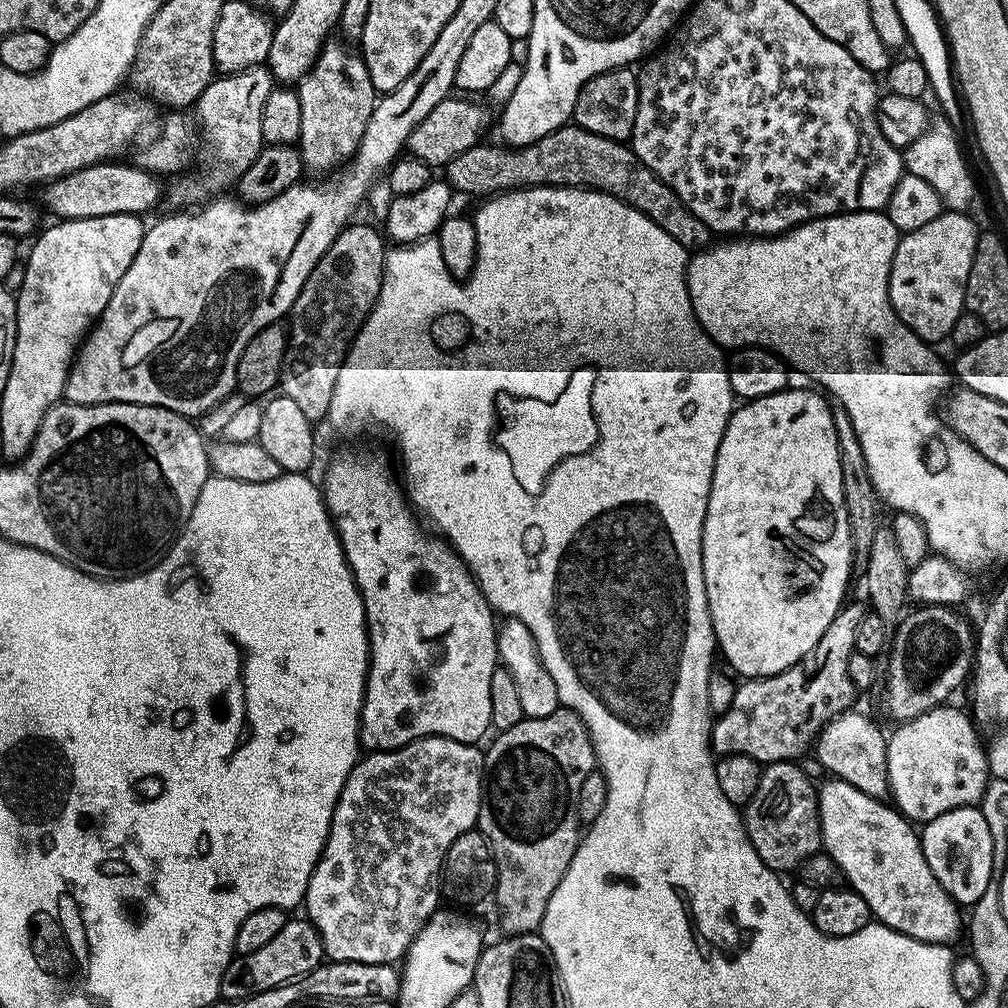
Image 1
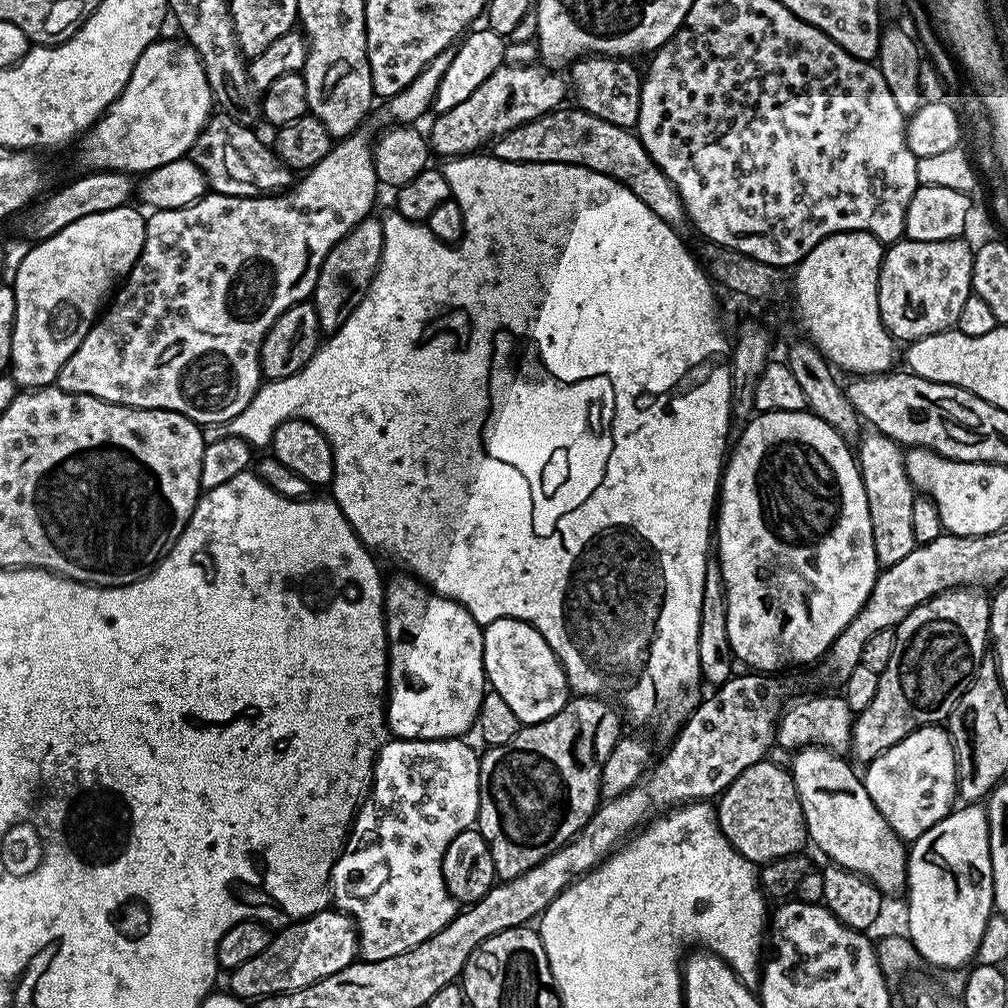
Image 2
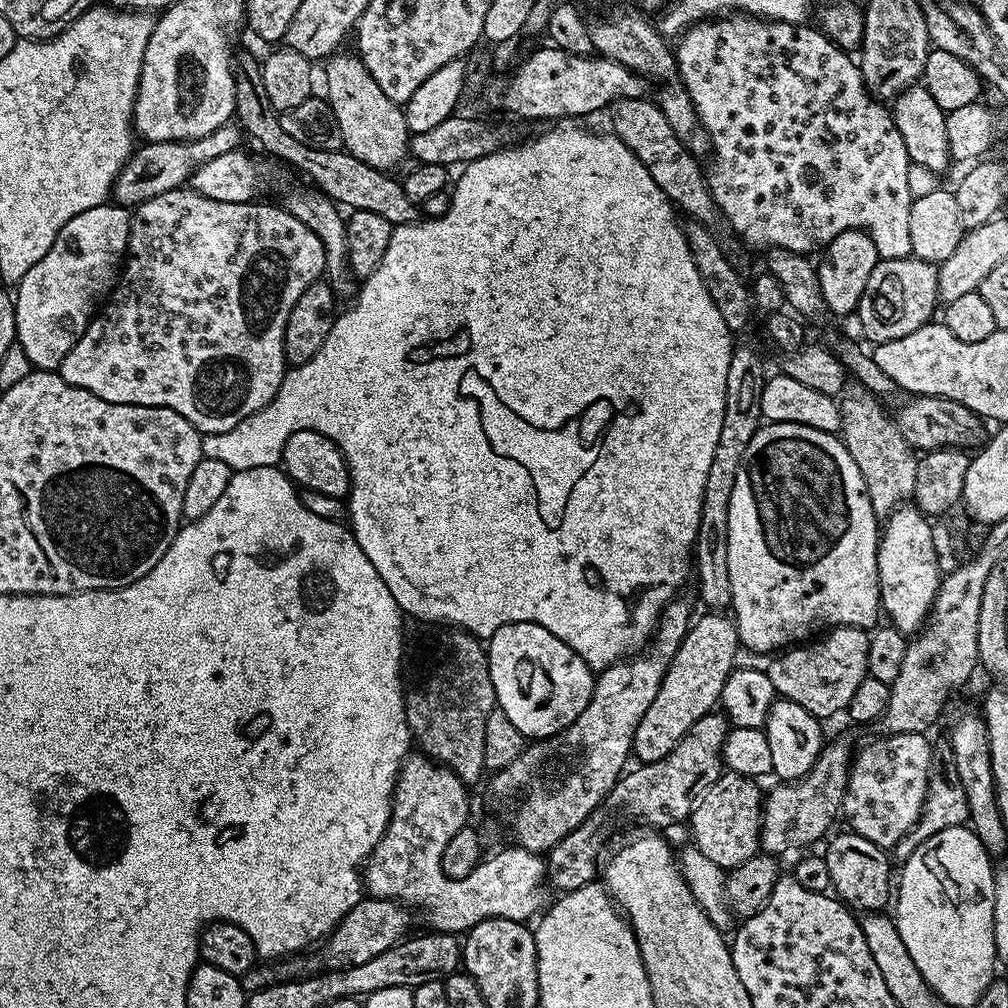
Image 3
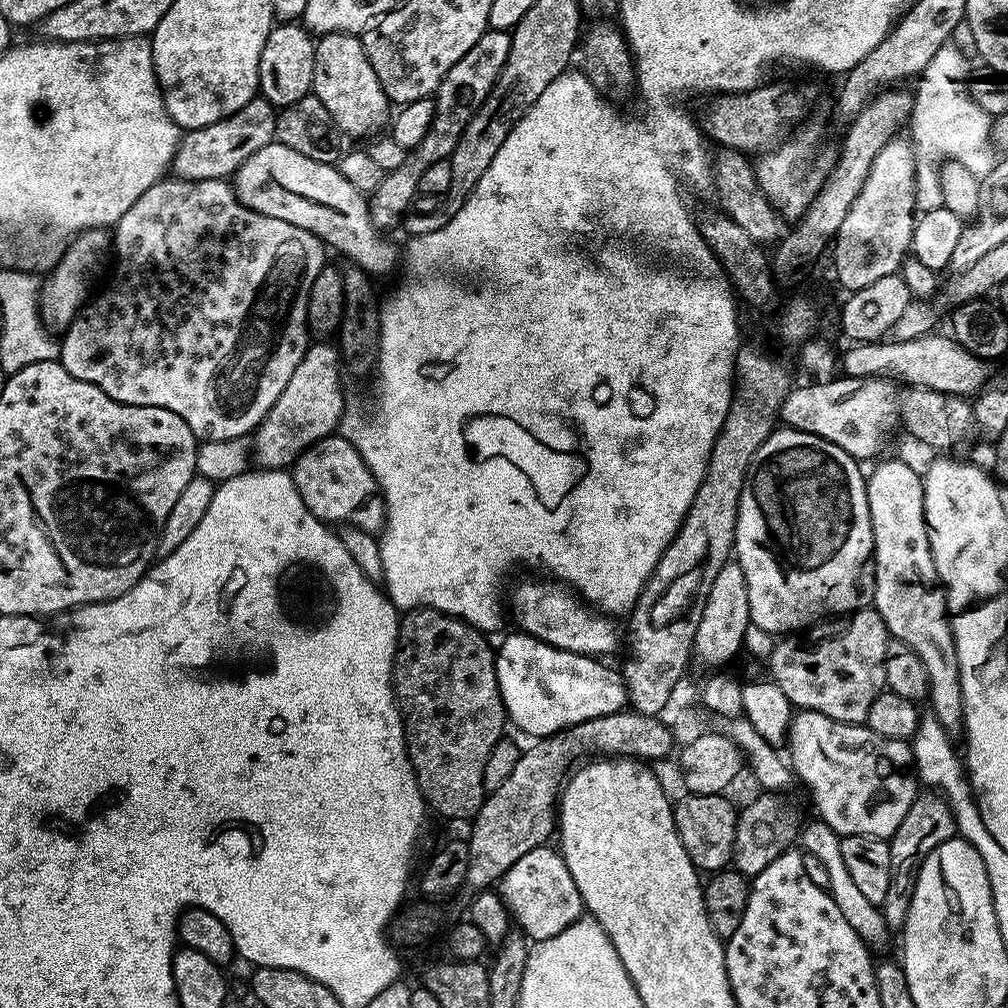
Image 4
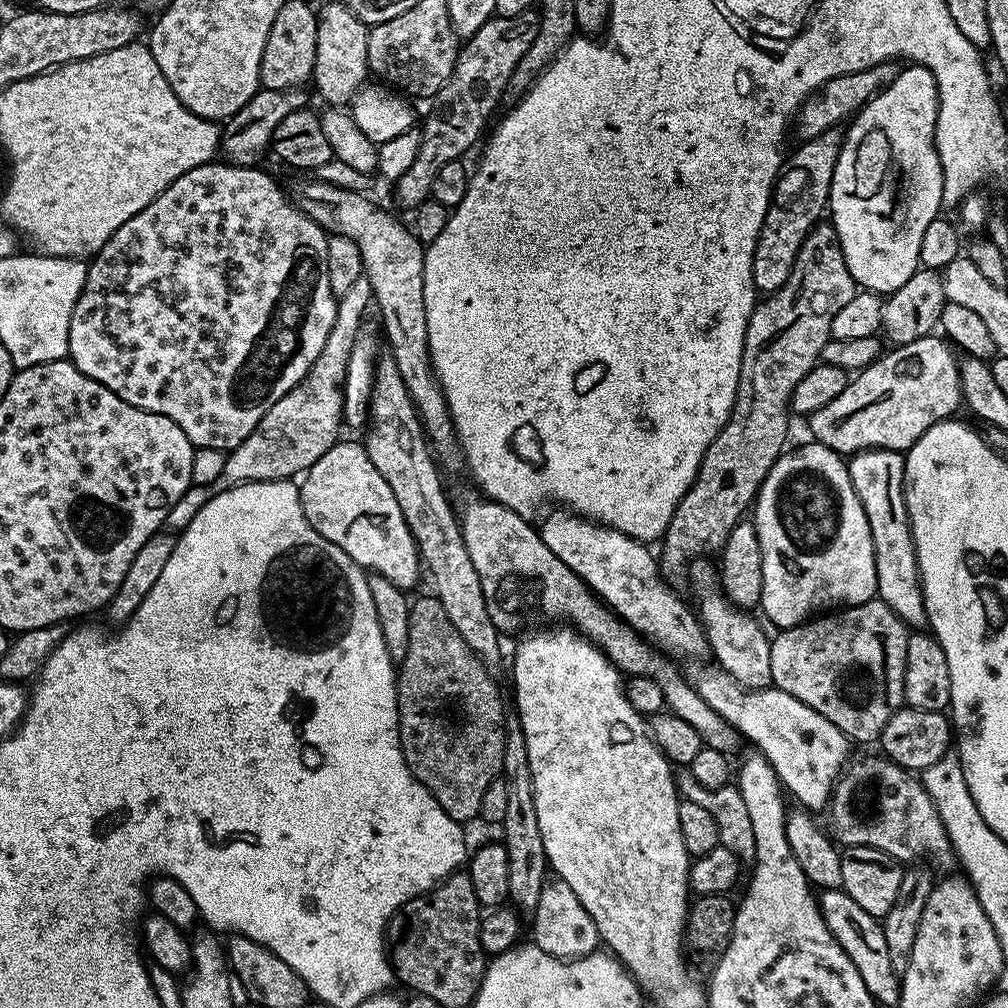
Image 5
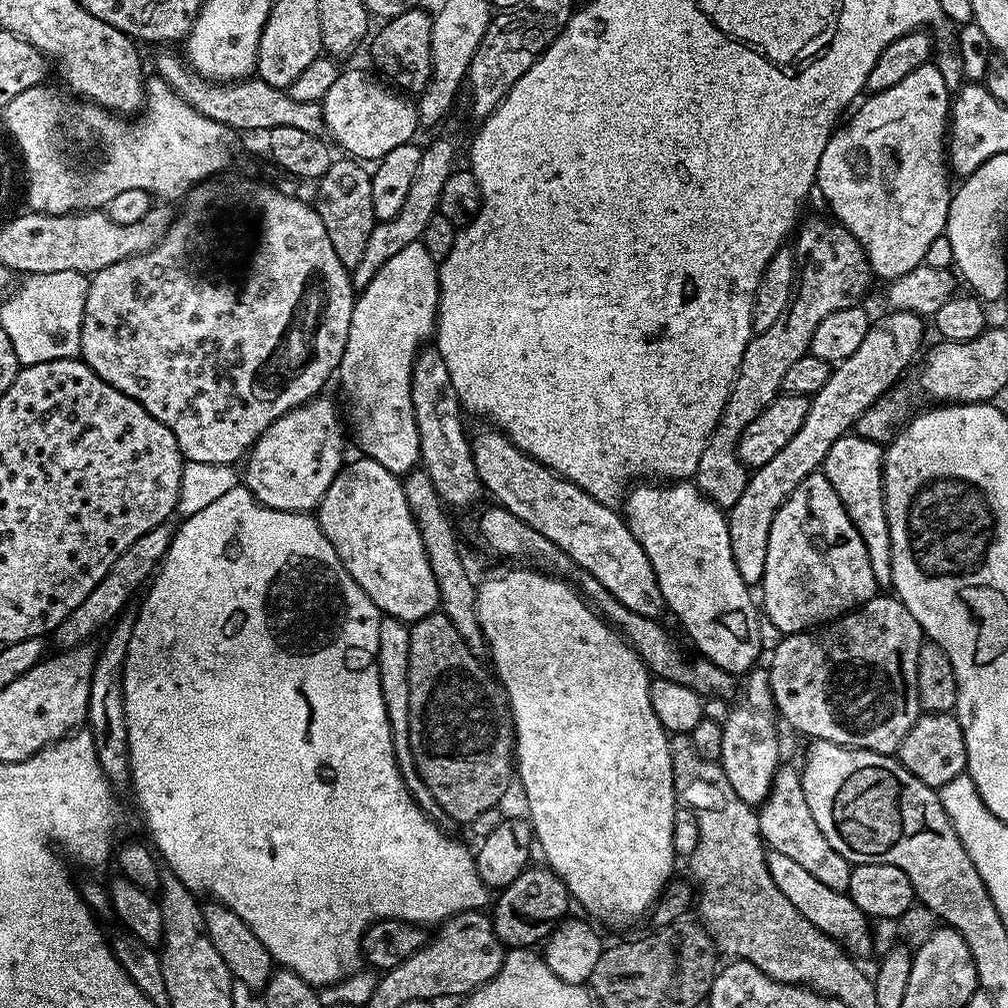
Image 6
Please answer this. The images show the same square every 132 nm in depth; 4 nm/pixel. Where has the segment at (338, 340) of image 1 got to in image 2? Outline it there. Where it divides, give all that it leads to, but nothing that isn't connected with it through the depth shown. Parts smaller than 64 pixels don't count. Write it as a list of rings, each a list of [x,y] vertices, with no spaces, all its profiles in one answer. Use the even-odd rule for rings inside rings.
[[[369,218],[358,222],[342,239],[326,254],[320,267],[316,289],[310,300],[315,304],[325,321],[336,320],[337,325],[344,324],[350,314],[362,302],[362,298],[372,287],[372,279],[376,277],[376,268],[380,265],[380,255],[384,245],[383,219]]]

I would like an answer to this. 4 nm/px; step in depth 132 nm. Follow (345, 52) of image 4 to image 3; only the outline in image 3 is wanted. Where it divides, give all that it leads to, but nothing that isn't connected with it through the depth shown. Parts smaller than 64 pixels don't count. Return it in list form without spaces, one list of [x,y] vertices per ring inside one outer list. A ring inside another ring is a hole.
[[[333,54],[323,61],[324,88],[328,105],[338,118],[338,130],[342,130],[343,151],[360,159],[367,166],[392,170],[409,155],[410,133],[403,107],[397,101],[382,94],[382,86],[374,82],[370,70],[360,61],[359,55]]]

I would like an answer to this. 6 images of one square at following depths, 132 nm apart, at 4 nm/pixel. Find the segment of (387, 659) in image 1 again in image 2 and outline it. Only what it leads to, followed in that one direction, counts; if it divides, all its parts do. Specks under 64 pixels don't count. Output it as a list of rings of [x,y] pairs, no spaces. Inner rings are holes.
[[[408,574],[387,581],[384,625],[388,631],[388,731],[398,740],[455,740],[472,732],[486,691],[484,629],[457,600],[432,591]]]

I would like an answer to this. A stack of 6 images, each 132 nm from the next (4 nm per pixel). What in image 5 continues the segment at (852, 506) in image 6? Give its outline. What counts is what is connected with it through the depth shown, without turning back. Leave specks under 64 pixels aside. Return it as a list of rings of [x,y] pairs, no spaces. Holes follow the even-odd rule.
[[[869,450],[855,453],[847,461],[847,465],[850,482],[854,482],[854,490],[866,514],[866,522],[870,522],[879,599],[890,606],[894,614],[901,616],[909,629],[923,629],[927,625],[928,615],[904,498],[904,456],[898,452]]]

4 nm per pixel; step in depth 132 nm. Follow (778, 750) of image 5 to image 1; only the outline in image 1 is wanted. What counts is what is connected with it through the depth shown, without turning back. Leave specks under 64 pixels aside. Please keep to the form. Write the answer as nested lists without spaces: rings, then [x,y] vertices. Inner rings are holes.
[[[941,706],[913,720],[897,723],[887,737],[886,774],[891,803],[906,819],[920,826],[955,808],[979,805],[990,779],[988,754],[985,745],[980,745],[973,717],[952,707]]]

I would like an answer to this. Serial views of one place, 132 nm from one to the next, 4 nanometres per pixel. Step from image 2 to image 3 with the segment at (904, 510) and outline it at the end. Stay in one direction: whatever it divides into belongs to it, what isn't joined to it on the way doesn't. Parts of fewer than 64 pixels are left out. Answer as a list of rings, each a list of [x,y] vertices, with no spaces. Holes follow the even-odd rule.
[[[855,382],[844,385],[838,397],[842,413],[842,439],[854,466],[866,482],[870,506],[877,518],[887,518],[894,509],[912,500],[917,453],[900,433],[895,419],[880,409],[881,401],[866,386]]]

